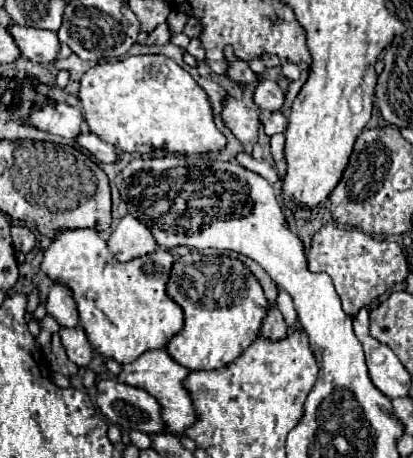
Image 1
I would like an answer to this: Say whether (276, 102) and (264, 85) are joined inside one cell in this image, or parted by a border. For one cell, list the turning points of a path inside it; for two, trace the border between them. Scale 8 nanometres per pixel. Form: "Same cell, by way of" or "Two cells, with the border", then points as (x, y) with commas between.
Same cell, by way of (267, 104)

